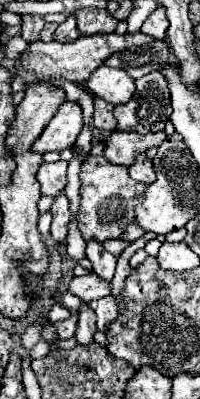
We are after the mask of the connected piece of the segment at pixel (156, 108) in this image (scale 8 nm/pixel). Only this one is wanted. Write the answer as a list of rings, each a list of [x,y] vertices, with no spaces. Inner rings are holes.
[[[155,70],[135,80],[135,94],[127,104],[115,106],[117,130],[149,134],[161,132],[169,120],[169,88],[165,76]]]

